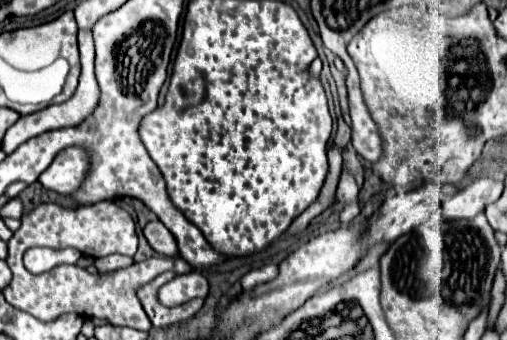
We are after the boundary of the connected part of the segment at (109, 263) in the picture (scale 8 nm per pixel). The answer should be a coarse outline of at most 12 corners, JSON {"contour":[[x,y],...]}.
{"contour":[[107,255],[95,259],[99,273],[111,273],[133,265],[133,257]]}

